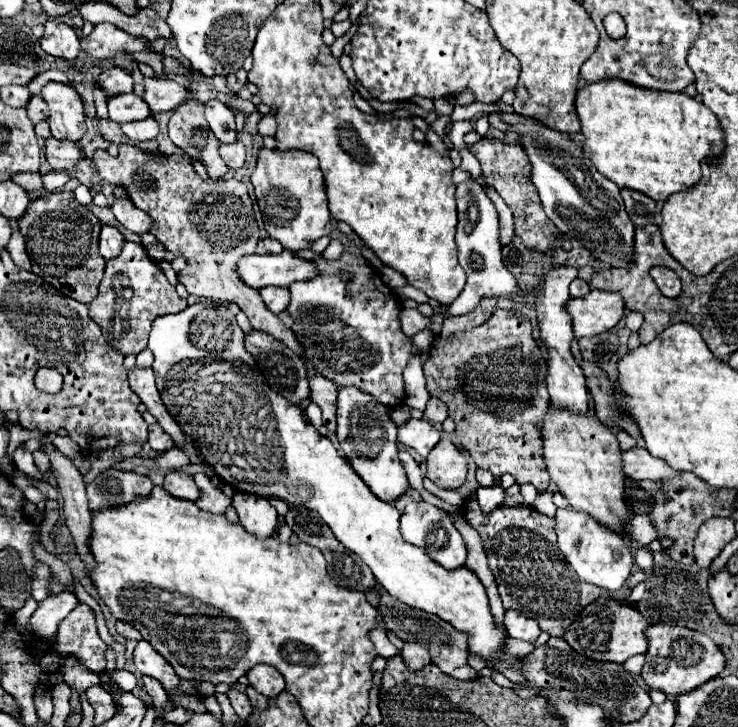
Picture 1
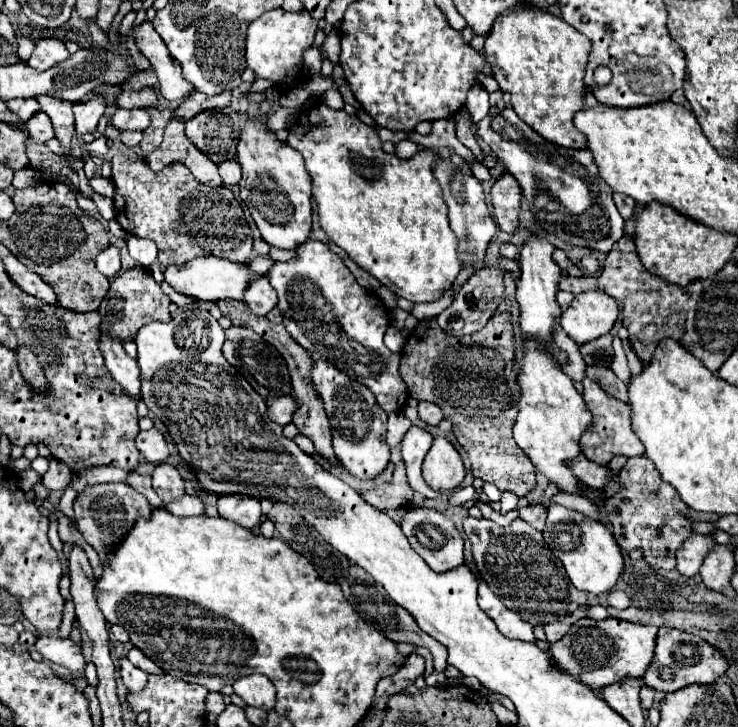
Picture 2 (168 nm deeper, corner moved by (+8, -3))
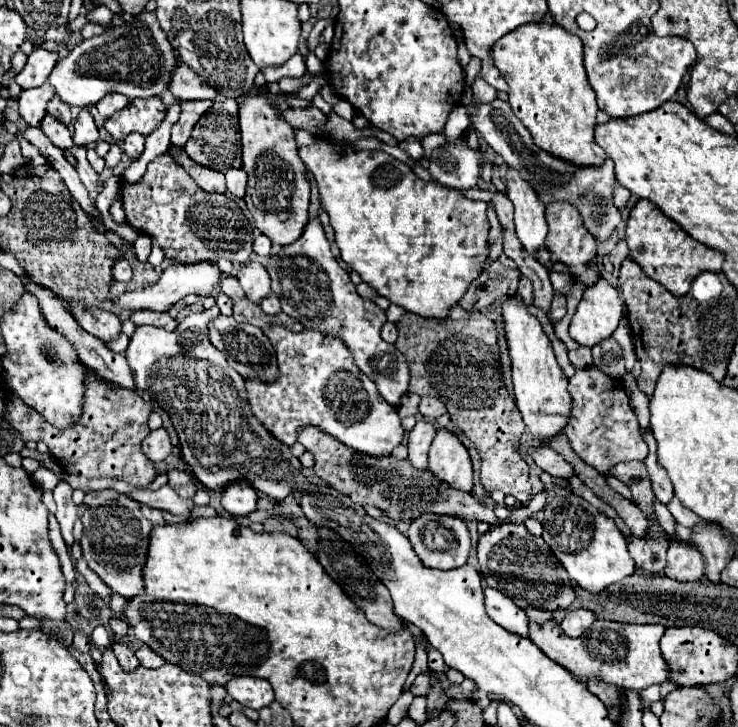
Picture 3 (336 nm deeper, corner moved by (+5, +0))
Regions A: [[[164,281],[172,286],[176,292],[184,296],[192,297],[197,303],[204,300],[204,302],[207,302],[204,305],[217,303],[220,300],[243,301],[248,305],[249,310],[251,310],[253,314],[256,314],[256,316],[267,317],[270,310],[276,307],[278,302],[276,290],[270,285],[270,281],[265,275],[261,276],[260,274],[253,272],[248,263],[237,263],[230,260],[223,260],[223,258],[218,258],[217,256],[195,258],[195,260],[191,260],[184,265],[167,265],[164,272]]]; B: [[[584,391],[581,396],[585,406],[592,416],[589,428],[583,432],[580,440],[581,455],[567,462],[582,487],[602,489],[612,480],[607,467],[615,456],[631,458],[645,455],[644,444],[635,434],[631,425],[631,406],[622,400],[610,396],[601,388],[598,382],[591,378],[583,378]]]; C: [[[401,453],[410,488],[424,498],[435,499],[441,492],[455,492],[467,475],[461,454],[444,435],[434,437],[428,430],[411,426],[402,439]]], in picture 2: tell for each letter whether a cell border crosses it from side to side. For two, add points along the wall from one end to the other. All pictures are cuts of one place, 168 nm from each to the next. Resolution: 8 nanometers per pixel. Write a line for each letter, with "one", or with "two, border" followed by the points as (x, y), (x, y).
A: two, border (261, 276), (255, 277), (247, 284), (242, 295), (243, 300)
B: two, border (581, 455), (594, 462), (606, 467)
C: two, border (434, 437), (431, 446), (423, 458), (421, 474), (425, 482), (437, 494)

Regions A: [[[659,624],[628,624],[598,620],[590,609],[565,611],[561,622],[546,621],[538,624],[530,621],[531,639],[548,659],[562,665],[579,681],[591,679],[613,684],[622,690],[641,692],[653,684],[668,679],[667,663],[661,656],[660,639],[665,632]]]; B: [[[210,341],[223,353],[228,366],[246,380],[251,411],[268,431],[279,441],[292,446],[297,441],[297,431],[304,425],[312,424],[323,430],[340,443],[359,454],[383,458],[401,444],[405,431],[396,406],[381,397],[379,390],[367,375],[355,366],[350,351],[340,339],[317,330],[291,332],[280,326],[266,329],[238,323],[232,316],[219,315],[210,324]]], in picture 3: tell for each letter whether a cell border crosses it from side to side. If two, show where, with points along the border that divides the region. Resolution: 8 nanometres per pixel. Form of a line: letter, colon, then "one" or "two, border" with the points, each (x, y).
A: two, border (598, 620), (595, 620), (576, 637), (567, 635), (560, 628), (559, 623)
B: two, border (261, 330), (268, 336), (274, 349), (279, 377), (267, 383), (255, 378), (246, 380)

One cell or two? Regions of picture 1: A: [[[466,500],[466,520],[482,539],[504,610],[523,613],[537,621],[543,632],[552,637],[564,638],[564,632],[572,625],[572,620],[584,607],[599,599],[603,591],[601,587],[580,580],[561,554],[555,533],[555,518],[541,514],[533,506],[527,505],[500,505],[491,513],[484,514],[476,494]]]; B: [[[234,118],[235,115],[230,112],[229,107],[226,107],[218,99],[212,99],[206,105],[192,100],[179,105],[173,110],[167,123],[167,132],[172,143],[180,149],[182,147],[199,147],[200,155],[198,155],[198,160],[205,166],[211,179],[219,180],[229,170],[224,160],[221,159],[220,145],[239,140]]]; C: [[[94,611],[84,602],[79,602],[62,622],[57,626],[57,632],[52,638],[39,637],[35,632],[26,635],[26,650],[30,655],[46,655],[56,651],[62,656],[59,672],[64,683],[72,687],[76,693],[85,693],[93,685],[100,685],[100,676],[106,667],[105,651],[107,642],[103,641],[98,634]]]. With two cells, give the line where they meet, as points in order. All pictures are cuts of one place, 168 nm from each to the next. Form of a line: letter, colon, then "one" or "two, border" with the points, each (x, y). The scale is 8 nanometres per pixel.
A: one
B: two, border (205, 105), (204, 114), (207, 125), (220, 144)
C: two, border (62, 658), (65, 655), (72, 655), (85, 668), (98, 674)

